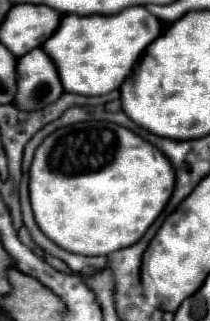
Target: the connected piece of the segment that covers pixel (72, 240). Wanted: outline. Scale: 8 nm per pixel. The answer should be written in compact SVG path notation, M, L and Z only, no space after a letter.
M84 121L56 129L38 145L30 165L28 191L34 221L52 243L76 255L108 255L136 243L146 233L168 203L172 185L172 165L154 145L116 123Z

